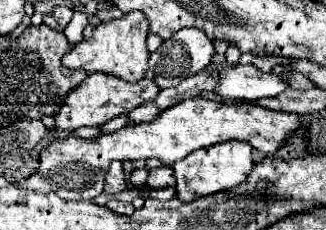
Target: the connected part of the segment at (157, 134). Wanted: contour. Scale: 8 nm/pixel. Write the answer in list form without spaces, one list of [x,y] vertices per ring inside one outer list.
[[[205,98],[185,100],[173,108],[167,108],[161,116],[157,116],[157,120],[153,120],[153,124],[133,124],[113,134],[99,136],[97,140],[83,140],[75,136],[53,140],[53,144],[41,152],[39,170],[29,180],[19,182],[19,186],[41,194],[55,192],[65,200],[93,200],[103,192],[105,174],[113,160],[159,158],[171,166],[199,148],[215,146],[227,140],[241,140],[263,154],[273,154],[299,128],[301,120],[297,114],[257,108],[251,102],[219,104]]]

